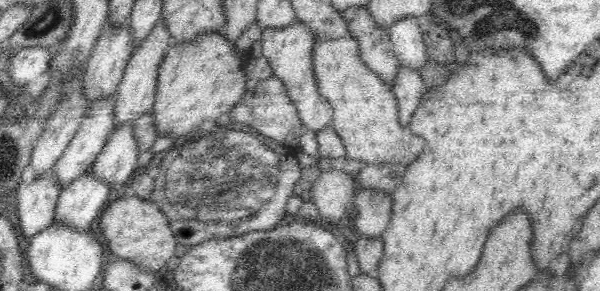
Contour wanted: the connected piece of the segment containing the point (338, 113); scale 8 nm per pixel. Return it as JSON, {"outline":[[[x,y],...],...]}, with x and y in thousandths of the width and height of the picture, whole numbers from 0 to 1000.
{"outline":[[[583,113],[565,134],[530,134],[520,172],[520,237],[527,258],[527,289],[533,326],[547,340],[555,371],[552,430],[570,478],[577,529],[587,546],[600,546],[603,564],[620,560],[673,560],[680,570],[707,509],[707,474],[683,450],[680,433],[670,436],[663,412],[663,354],[653,296],[637,285],[637,271],[617,241],[597,175],[597,141]]]}

